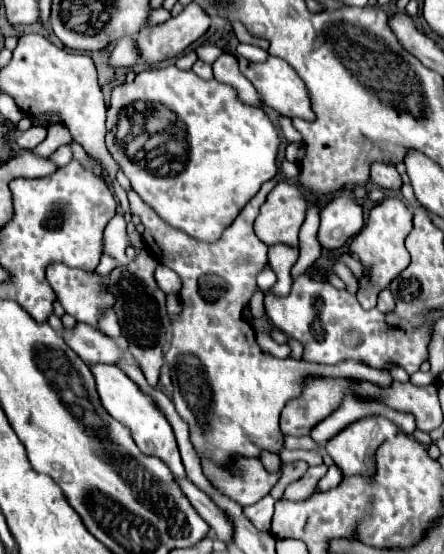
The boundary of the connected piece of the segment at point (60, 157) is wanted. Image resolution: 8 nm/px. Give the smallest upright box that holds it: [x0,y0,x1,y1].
[48,146,72,166]

